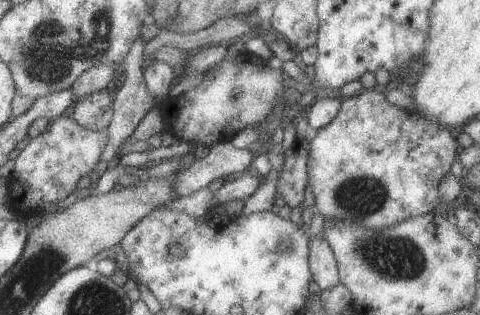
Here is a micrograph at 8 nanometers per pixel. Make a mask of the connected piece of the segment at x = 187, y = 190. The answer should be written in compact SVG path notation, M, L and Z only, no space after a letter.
M231 141L214 144L211 152L203 160L194 159L187 169L176 174L174 189L181 196L191 196L193 192L208 187L215 178L229 174L240 175L254 160L259 150L254 148L238 149Z

